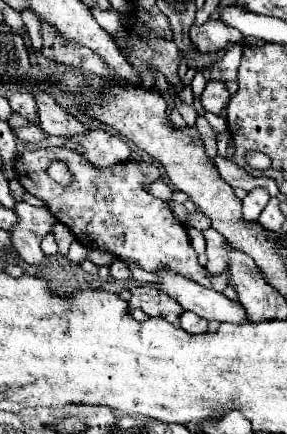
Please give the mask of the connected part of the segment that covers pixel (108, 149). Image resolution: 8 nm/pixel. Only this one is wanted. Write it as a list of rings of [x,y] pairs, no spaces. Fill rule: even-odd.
[[[88,131],[84,135],[68,137],[68,149],[80,151],[90,165],[104,169],[116,163],[124,163],[130,157],[130,149],[126,141],[118,135],[110,135],[106,131]]]

